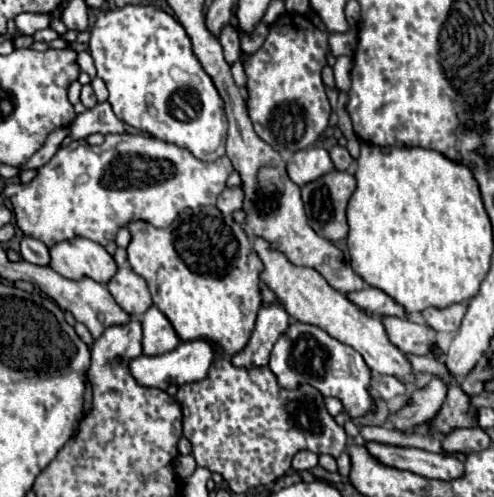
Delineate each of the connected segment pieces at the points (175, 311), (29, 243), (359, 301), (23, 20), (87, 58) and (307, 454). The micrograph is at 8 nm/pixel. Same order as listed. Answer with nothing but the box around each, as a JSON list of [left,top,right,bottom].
[[128,207,262,355],[20,237,50,265],[346,287,406,317],[14,13,50,35],[77,51,96,79],[292,451,318,471]]

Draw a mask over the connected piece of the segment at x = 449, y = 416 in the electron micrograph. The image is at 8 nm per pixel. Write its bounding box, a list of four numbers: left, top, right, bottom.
[428,385,476,433]

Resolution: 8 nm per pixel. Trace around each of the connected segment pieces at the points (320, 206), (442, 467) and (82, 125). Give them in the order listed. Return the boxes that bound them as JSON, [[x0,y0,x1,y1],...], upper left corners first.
[[302,169,356,243],[364,441,464,481],[62,101,124,145]]

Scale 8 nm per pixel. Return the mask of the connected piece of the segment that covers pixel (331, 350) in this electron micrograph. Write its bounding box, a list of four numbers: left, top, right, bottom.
[268,321,376,417]

